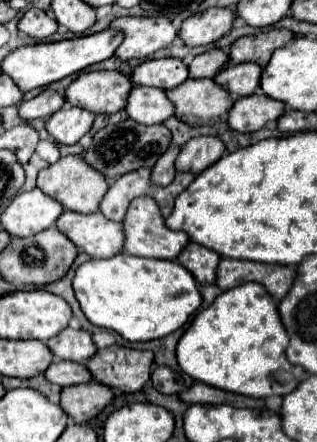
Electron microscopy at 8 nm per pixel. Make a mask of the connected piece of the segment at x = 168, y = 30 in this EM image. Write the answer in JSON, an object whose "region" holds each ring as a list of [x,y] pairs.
{"region":[[[120,17],[110,23],[110,29],[120,31],[124,35],[122,45],[116,49],[114,57],[128,59],[146,59],[154,51],[168,47],[178,29],[172,25],[168,17]]]}

